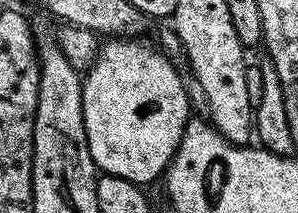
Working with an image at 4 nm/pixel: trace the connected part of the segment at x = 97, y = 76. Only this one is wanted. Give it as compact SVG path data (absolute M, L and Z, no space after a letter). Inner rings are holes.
M116 37L101 42L97 57L94 58L89 69L85 70L82 77L82 111L84 113L84 131L88 139L88 151L92 155L95 166L103 174L111 173L120 179L128 179L134 185L149 186L149 181L154 181L165 174L170 160L174 158L174 152L178 150L178 144L182 142L182 136L186 130L186 122L191 120L190 101L186 98L186 89L182 86L182 77L178 69L173 65L171 58L157 44L149 45L146 39L131 39L128 37Z

